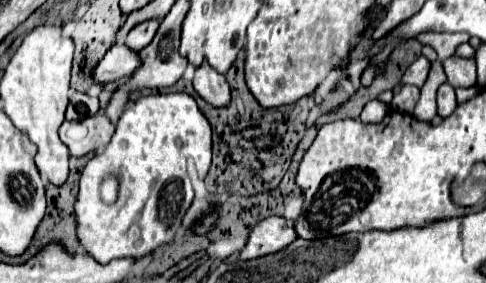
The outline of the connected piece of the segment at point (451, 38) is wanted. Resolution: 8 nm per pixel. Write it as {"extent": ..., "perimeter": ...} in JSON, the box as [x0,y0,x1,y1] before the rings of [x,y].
{"extent":[418,32,468,62],"perimeter":[[[424,32],[418,36],[422,44],[430,44],[438,52],[438,62],[450,58],[458,44],[468,42],[468,34],[448,34],[448,32]]]}

